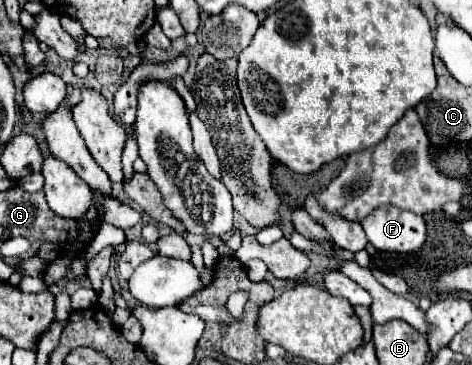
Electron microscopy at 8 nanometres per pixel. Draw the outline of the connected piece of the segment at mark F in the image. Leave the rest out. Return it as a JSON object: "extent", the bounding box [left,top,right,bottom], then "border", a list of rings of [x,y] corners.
{"extent":[361,206,427,252],"border":[[[377,206],[361,226],[369,244],[381,252],[419,250],[427,232],[423,216],[397,206]]]}

